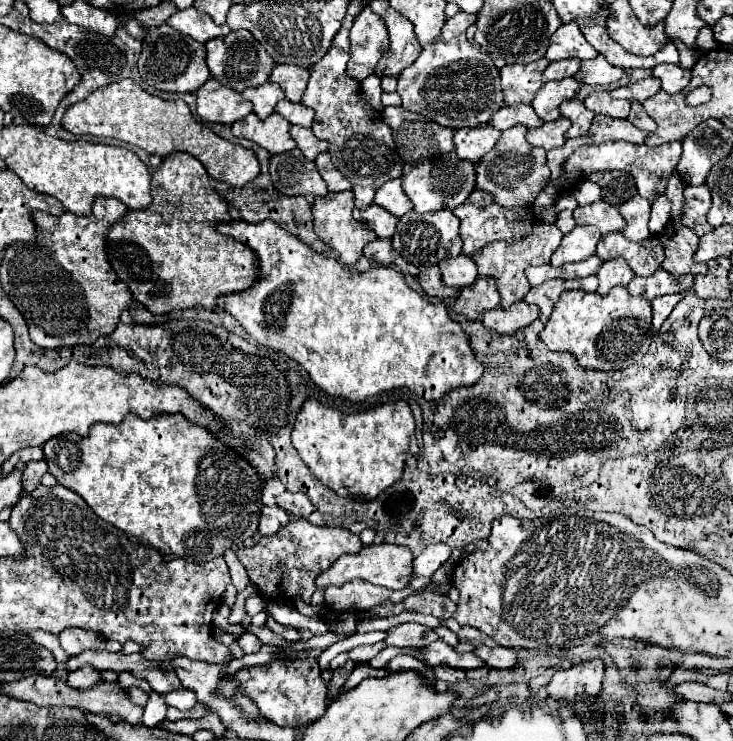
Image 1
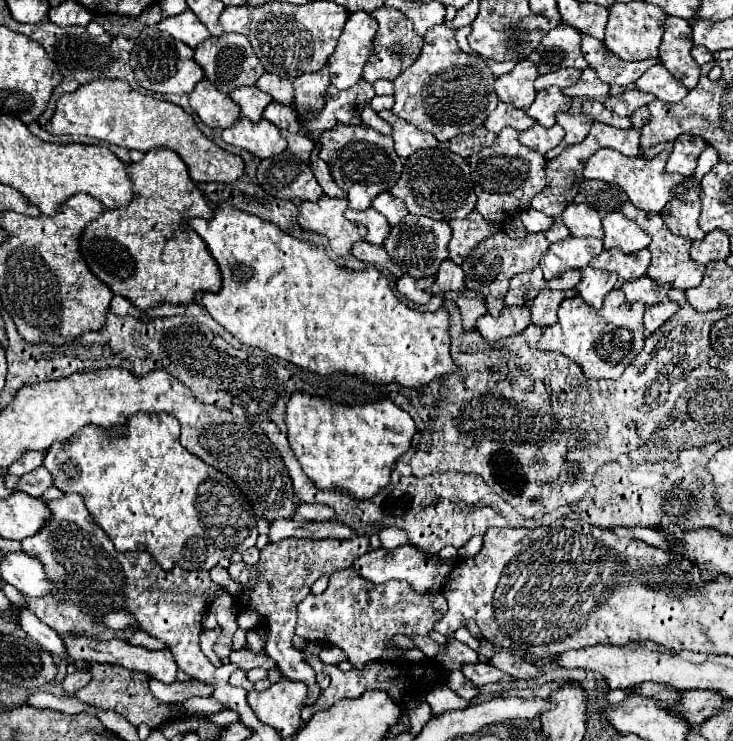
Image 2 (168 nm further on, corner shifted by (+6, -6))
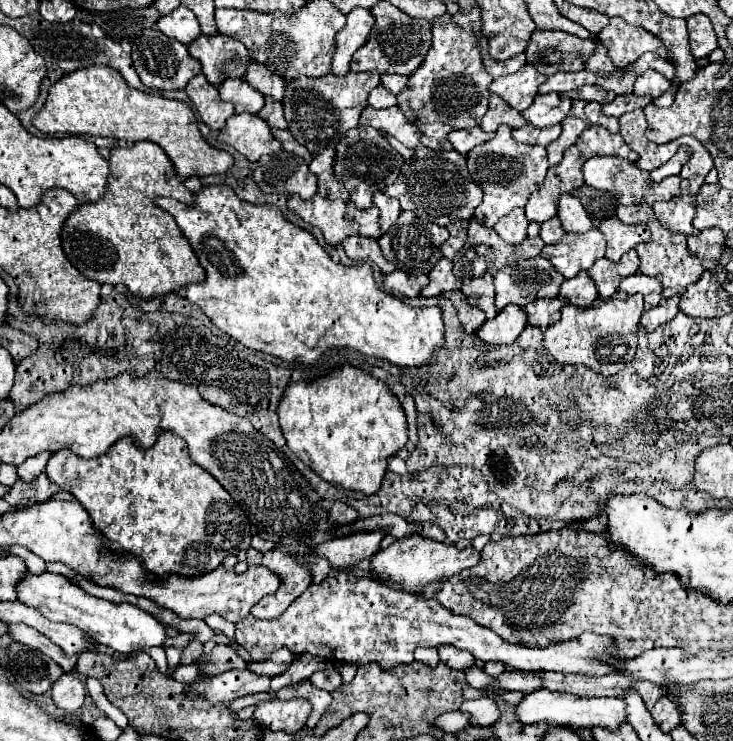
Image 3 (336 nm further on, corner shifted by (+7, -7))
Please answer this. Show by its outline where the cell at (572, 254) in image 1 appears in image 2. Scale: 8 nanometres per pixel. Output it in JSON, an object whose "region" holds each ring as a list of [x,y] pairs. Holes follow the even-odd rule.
{"region":[[[569,235],[567,239],[549,245],[549,249],[541,261],[543,275],[547,279],[553,279],[567,269],[577,269],[577,267],[583,269],[601,251],[603,251],[603,241],[593,239],[593,237],[589,239],[589,237]]]}

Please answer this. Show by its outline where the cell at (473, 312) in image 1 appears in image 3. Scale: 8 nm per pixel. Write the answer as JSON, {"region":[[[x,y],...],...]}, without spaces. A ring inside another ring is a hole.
{"region":[[[444,292],[442,294],[444,298],[450,298],[454,308],[458,310],[458,318],[462,322],[462,328],[466,332],[476,332],[484,322],[486,322],[486,316],[482,314],[482,310],[470,306],[466,302],[466,298],[462,298],[462,292]]]}

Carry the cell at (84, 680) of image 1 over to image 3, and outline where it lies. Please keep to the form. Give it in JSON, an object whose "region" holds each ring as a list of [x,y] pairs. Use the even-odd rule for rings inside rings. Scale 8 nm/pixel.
{"region":[[[68,672],[68,674],[62,674],[52,690],[50,690],[50,696],[54,700],[54,704],[60,708],[60,710],[66,710],[68,714],[74,714],[86,700],[86,686],[84,686],[84,680],[76,674],[76,672]]]}

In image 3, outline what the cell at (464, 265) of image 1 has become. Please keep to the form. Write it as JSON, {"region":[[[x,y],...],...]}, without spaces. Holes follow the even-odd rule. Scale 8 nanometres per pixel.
{"region":[[[446,258],[438,260],[438,264],[428,274],[428,278],[430,278],[430,284],[420,292],[422,296],[438,296],[440,292],[460,290],[460,286],[462,286],[452,272],[452,262]]]}

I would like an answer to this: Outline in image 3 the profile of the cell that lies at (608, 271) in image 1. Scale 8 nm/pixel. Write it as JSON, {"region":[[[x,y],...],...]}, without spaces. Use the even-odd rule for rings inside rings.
{"region":[[[582,272],[582,274],[576,274],[570,280],[564,280],[564,284],[560,286],[558,298],[564,298],[574,306],[586,308],[598,298],[598,292],[596,292],[596,286],[590,280],[590,276],[586,272]]]}

